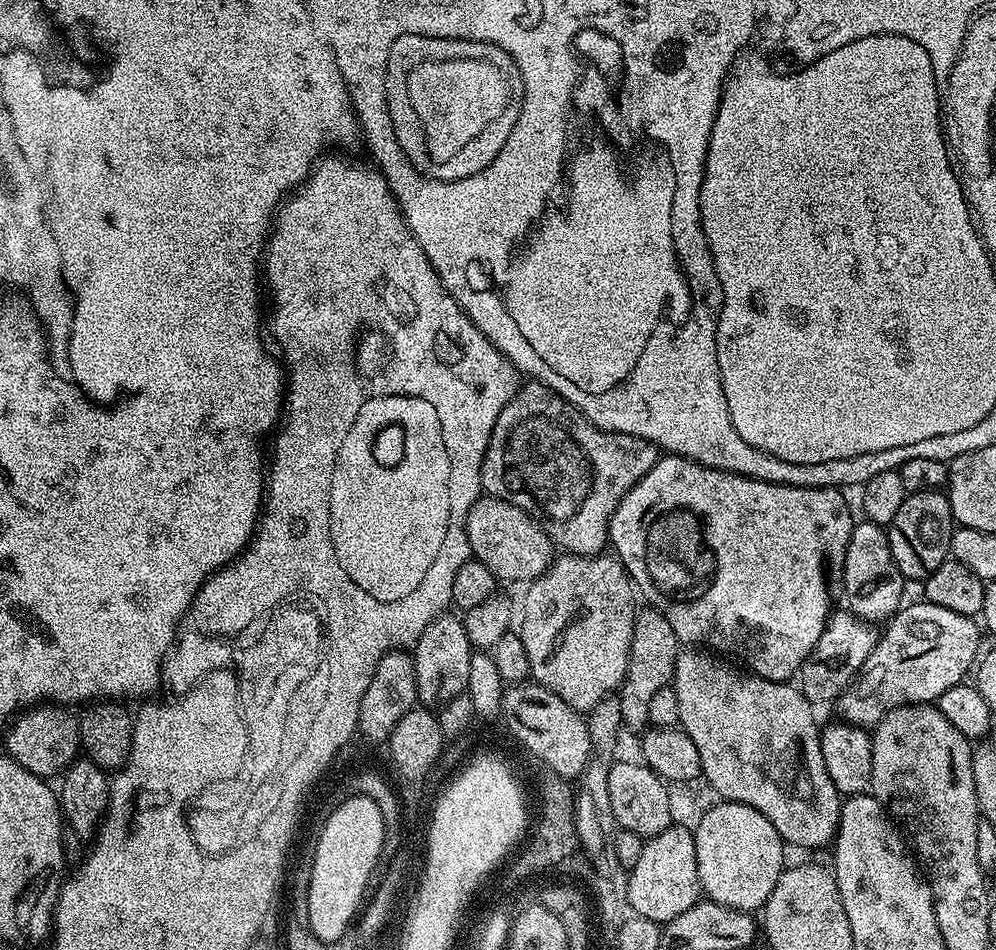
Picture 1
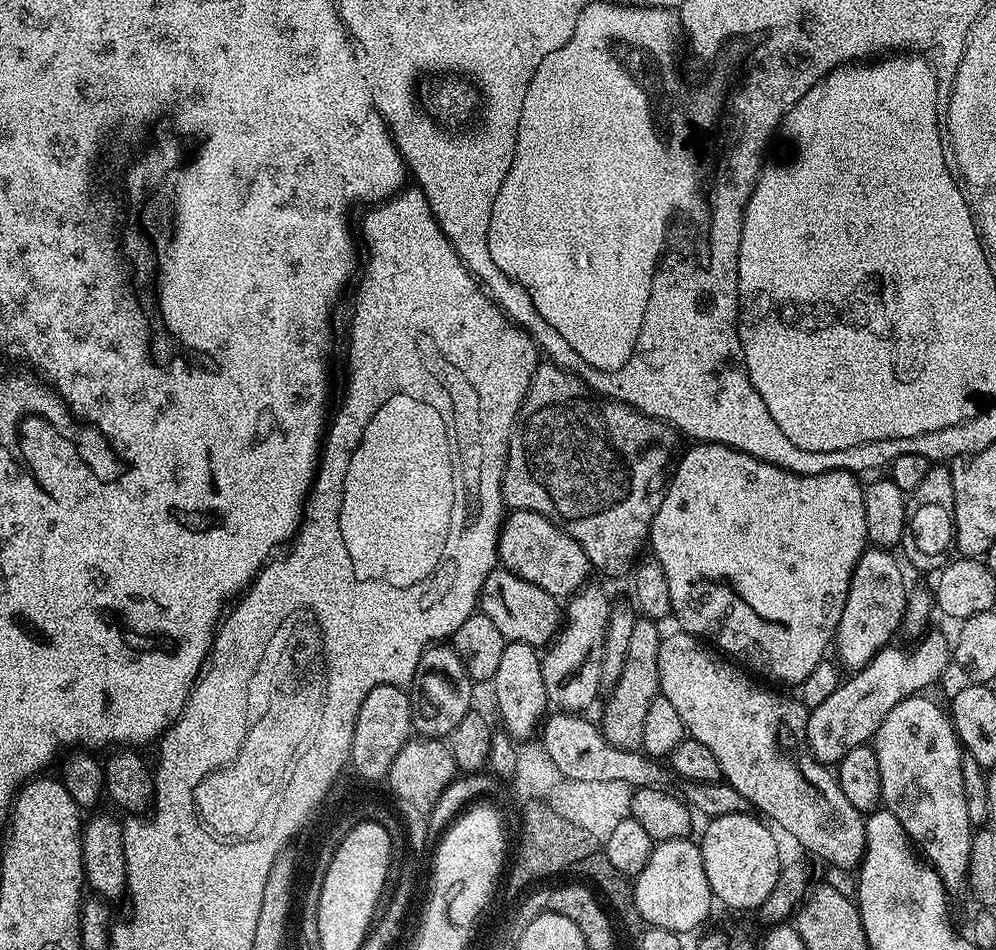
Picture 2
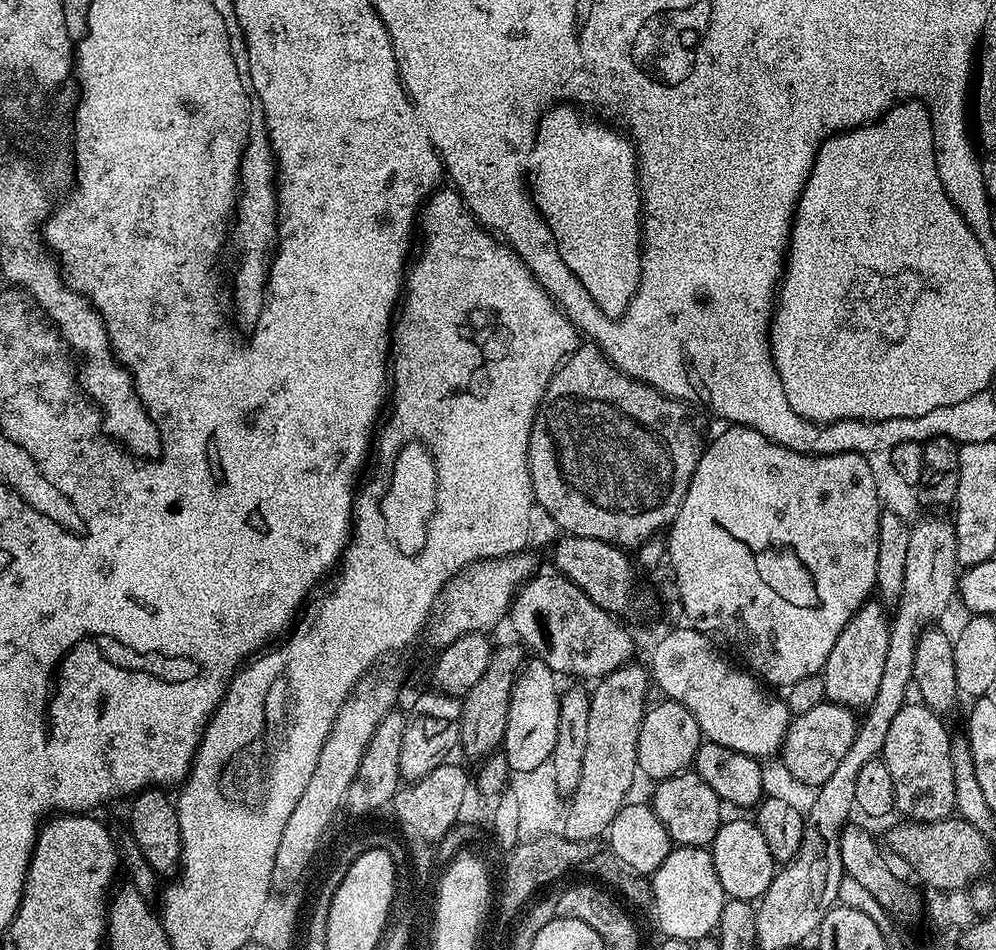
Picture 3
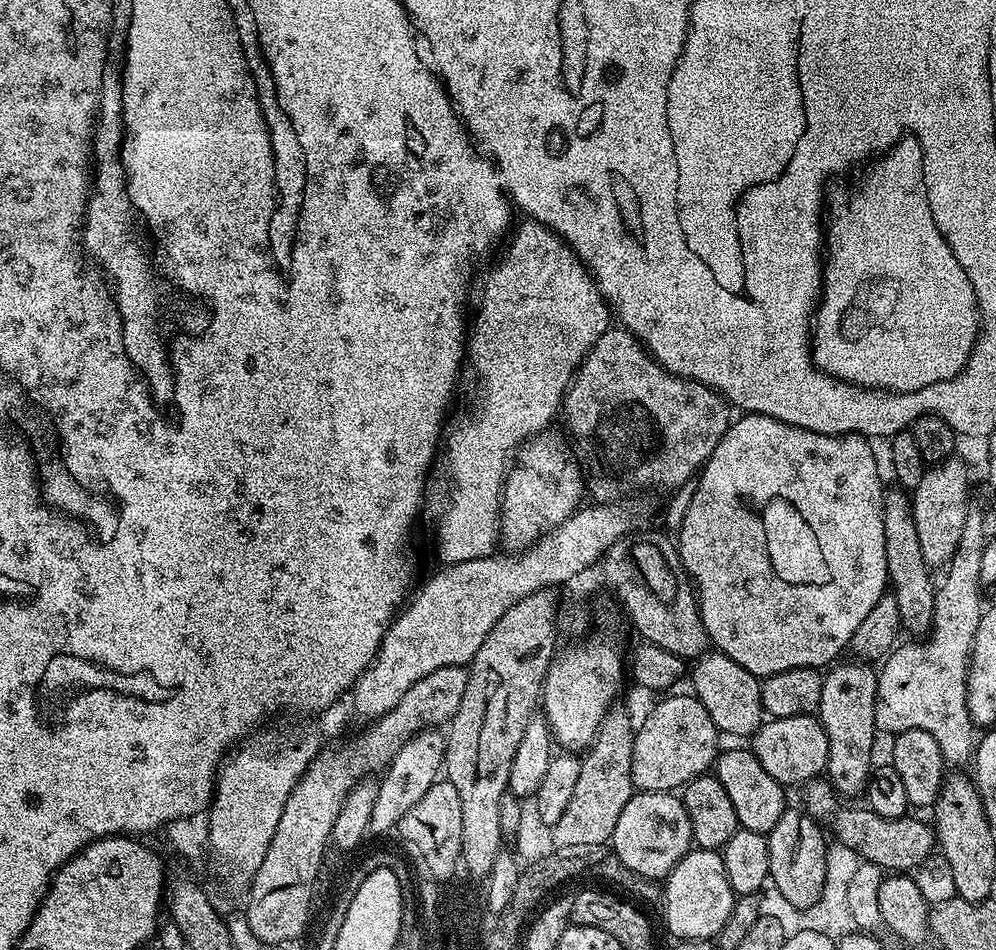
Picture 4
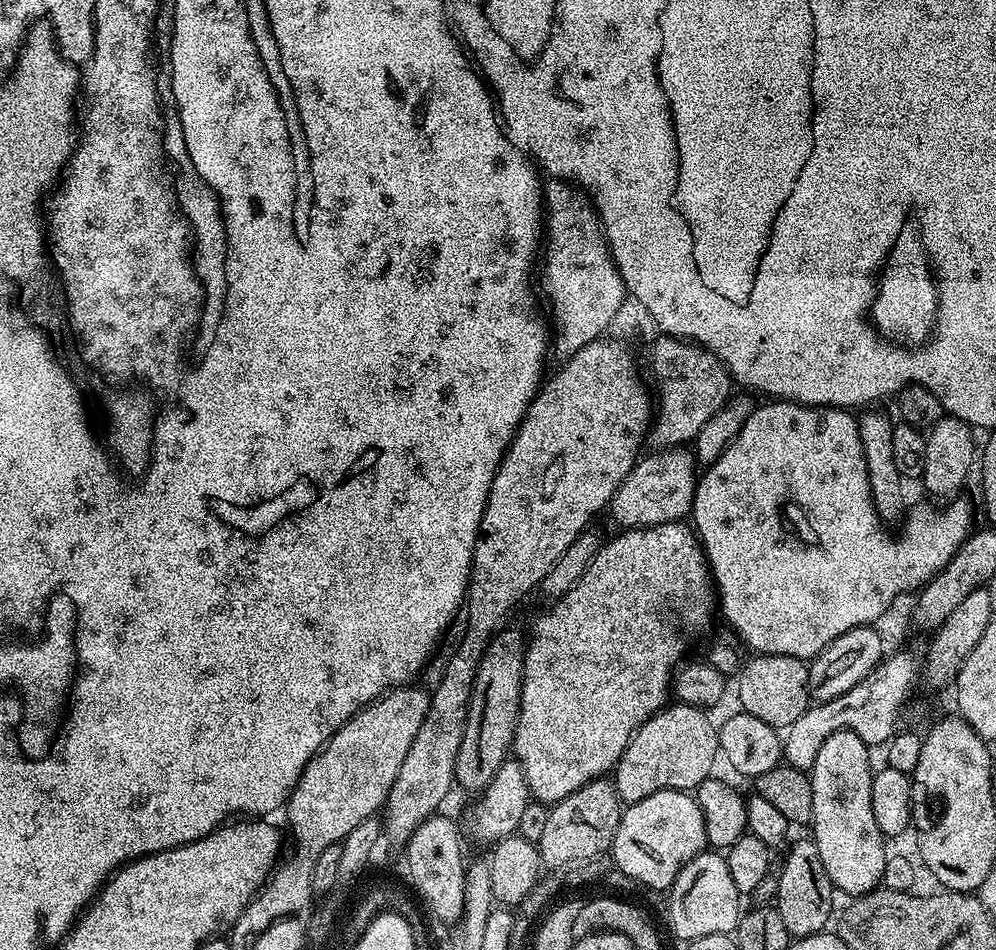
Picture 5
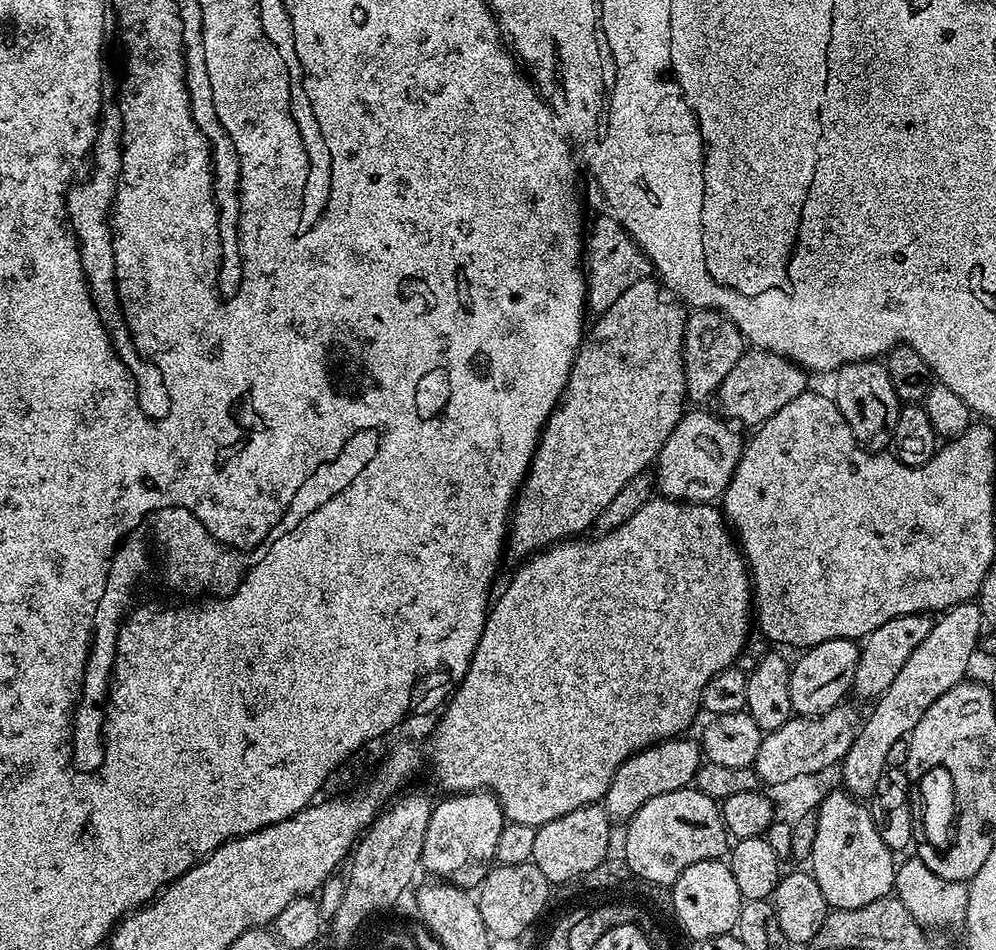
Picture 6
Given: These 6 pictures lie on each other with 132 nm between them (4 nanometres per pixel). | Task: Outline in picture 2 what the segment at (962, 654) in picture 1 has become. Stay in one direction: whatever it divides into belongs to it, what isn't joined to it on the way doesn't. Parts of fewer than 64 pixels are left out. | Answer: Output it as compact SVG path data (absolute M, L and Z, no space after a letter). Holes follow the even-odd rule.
M929 631L921 635L913 648L884 648L866 667L853 671L818 706L808 714L806 736L812 757L820 764L835 766L850 750L868 744L875 737L882 718L898 706L907 696L923 693L950 666L950 640L940 632ZM929 635L929 636L928 636Z

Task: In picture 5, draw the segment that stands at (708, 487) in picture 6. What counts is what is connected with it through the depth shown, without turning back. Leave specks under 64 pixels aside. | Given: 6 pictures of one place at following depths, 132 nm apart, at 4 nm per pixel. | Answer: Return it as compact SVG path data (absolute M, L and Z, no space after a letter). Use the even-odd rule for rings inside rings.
M672 446L667 450L656 450L653 456L645 455L636 461L635 466L630 470L630 474L618 486L610 505L612 520L616 524L621 524L621 529L629 528L652 528L655 524L675 524L683 521L692 511L696 484L698 481L698 471L696 464L692 461L692 456L680 446Z

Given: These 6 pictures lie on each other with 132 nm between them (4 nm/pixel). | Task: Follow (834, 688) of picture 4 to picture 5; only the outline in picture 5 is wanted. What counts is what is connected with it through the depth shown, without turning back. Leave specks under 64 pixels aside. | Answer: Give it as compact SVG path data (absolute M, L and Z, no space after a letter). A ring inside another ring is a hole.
M835 732L830 734L830 738L826 738L826 742L822 742L822 750L818 750L818 758L814 758L812 767L810 769L810 779L812 781L812 793L814 794L814 810L812 811L812 823L810 825L811 839L816 841L818 846L818 854L822 858L822 866L825 867L825 872L828 875L829 882L833 889L842 891L848 895L848 898L855 898L857 896L865 896L867 892L872 891L881 883L883 878L884 867L886 866L889 853L884 850L886 844L886 837L878 830L878 822L874 822L874 806L870 806L870 786L872 785L872 778L874 775L874 767L872 768L872 760L868 757L870 752L869 745L862 742L862 738L858 738L858 734L853 732Z

